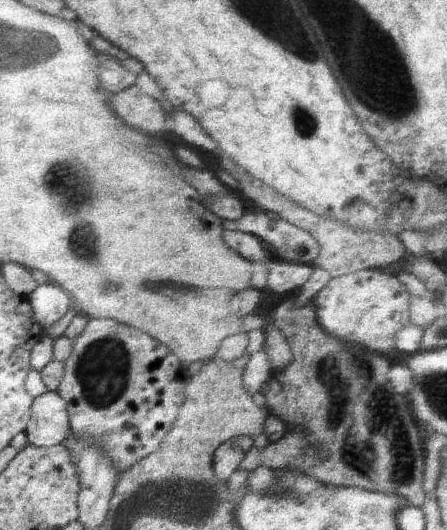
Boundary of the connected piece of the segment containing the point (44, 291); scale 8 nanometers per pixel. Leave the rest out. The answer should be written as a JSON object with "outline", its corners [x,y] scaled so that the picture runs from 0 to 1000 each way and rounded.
{"outline":[[[112,530],[83,538],[65,566],[72,568],[74,587],[83,587],[83,604],[101,621],[143,598],[163,575],[152,553]]]}

